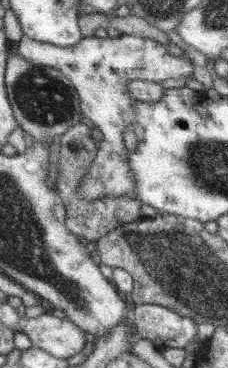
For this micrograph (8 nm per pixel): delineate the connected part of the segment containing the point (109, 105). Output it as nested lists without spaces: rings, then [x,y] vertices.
[[[24,35],[17,43],[17,54],[31,65],[57,69],[69,79],[78,96],[80,113],[101,132],[102,143],[96,149],[93,163],[82,177],[79,197],[93,201],[99,197],[133,195],[135,178],[130,168],[128,151],[123,146],[123,129],[135,125],[133,99],[127,93],[131,81],[161,83],[166,79],[189,79],[193,65],[184,56],[173,57],[163,44],[140,36],[118,35],[109,37],[85,37],[72,46],[54,46],[33,41]]]

